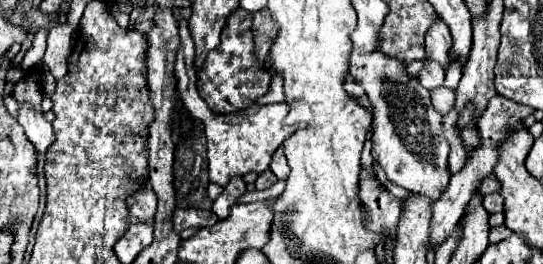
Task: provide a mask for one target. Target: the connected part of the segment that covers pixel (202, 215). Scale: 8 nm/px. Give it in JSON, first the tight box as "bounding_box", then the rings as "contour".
{"bounding_box":[172,209,218,233],"contour":[[[176,209],[172,215],[174,231],[180,233],[188,227],[208,227],[218,223],[218,217],[212,211],[200,211],[200,209]]]}

